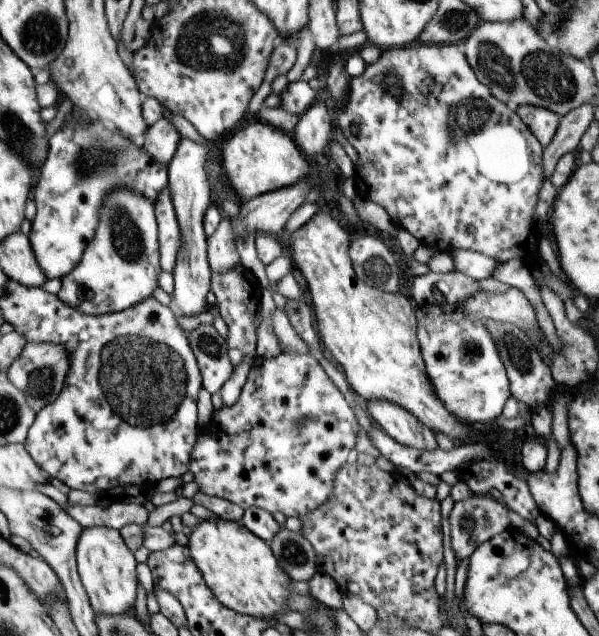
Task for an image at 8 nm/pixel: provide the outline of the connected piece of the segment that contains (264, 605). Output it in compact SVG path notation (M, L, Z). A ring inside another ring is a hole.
M206 519L199 520L193 528L185 531L187 536L187 552L190 560L196 565L200 571L206 586L212 591L212 594L226 608L253 617L272 617L277 618L277 613L287 609L287 598L290 592L290 578L280 568L275 556L271 552L269 544L254 536L249 530L243 526L238 526L234 521L226 519Z

